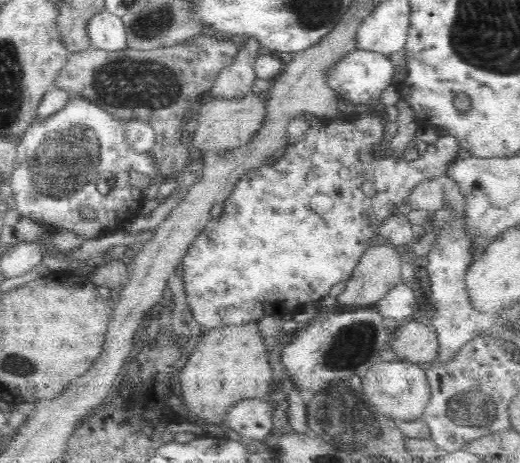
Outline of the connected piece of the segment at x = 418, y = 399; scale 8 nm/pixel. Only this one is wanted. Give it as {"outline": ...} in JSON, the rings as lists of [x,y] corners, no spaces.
{"outline":[[[400,360],[383,362],[369,370],[362,378],[362,392],[379,413],[392,417],[396,421],[422,418],[431,396],[424,366]]]}

